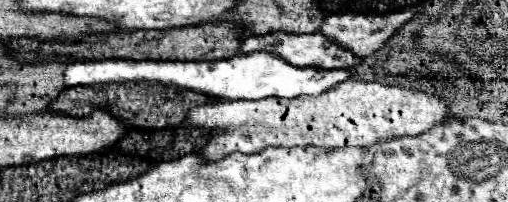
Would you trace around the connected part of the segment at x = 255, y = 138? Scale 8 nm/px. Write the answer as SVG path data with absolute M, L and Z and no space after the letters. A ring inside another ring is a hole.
M352 79L352 81L346 81L344 85L338 85L336 89L330 89L330 93L324 93L320 97L294 97L292 101L276 101L276 97L268 97L268 101L226 101L226 103L216 103L216 105L200 105L192 113L188 113L186 123L212 129L212 139L208 141L202 153L204 153L204 159L220 161L222 157L228 157L234 151L240 151L240 153L254 151L256 153L266 147L308 147L308 145L370 147L378 141L390 141L396 137L426 133L432 127L446 123L448 119L450 119L450 109L442 97L404 89L404 87L382 85L376 81Z

